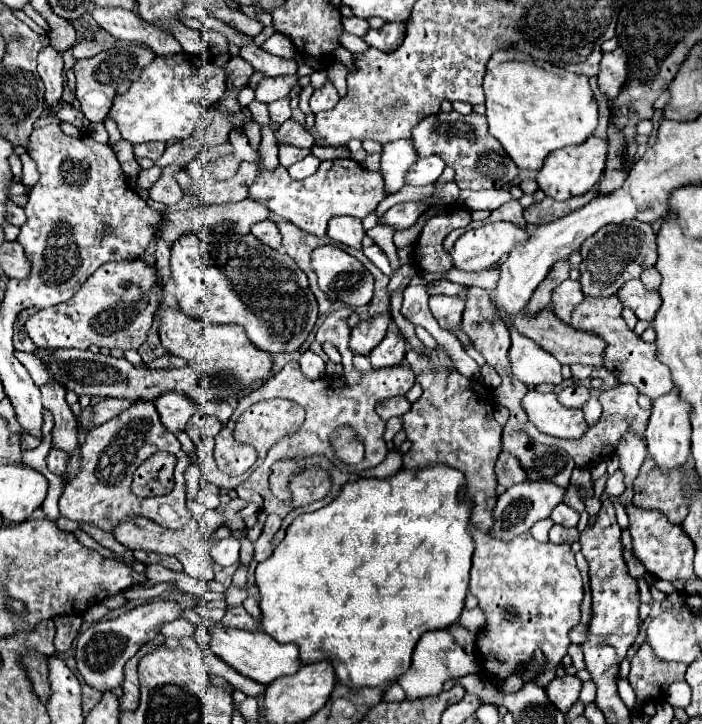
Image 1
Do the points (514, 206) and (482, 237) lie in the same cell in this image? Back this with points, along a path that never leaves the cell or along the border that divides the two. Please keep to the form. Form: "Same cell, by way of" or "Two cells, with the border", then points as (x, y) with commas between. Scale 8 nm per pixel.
Two cells, with the border (470, 227), (478, 229), (478, 227), (486, 223), (496, 223), (496, 221), (509, 221), (510, 223), (520, 225), (523, 229), (529, 227)

